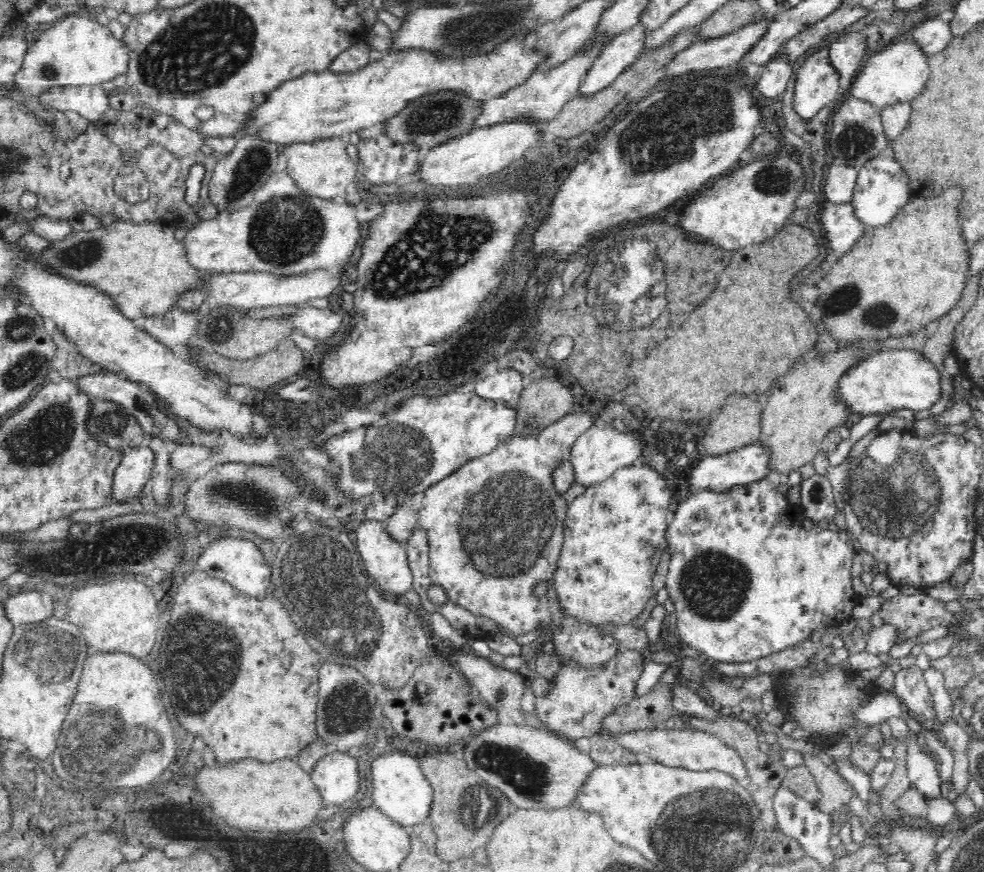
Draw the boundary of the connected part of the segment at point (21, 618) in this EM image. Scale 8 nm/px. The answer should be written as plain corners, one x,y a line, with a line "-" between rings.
47,590
19,592
11,597
2,598
6,617
10,619
10,623
16,628
18,624
38,624
44,623
46,619
53,617
55,606
53,595

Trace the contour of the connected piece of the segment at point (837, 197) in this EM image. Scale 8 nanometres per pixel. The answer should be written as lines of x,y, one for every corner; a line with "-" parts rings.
830,166
823,181
826,181
826,196
834,203
854,202
854,187
859,170
852,166

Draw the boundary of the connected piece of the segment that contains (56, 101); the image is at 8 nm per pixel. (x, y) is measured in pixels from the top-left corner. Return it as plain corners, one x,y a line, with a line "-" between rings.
82,85
82,86
53,86
45,94
38,97
41,103
50,105
54,109
61,111
78,112
80,116
103,122
110,110
114,110
110,104
110,94
101,85

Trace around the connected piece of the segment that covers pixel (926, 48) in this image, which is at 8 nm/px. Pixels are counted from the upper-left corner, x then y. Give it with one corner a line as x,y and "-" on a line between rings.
936,16
936,20
928,20
922,26
918,25
912,34
921,49
928,56
935,55
937,52
943,51
950,43
953,42
955,35
951,29
951,23
944,22

